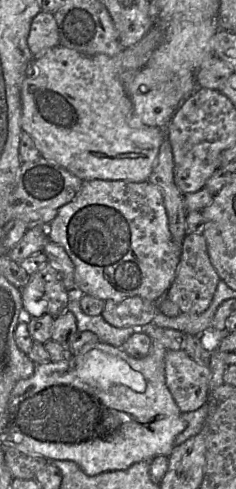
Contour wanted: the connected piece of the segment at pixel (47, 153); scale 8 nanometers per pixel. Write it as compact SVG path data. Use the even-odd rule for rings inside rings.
M155 21L137 43L113 56L87 56L58 45L34 57L32 75L27 76L21 85L21 127L31 136L41 157L66 169L83 182L96 179L147 181L158 157L164 129L143 125L134 116L132 102L123 84L134 80L138 71L164 41L166 32L166 23Z

